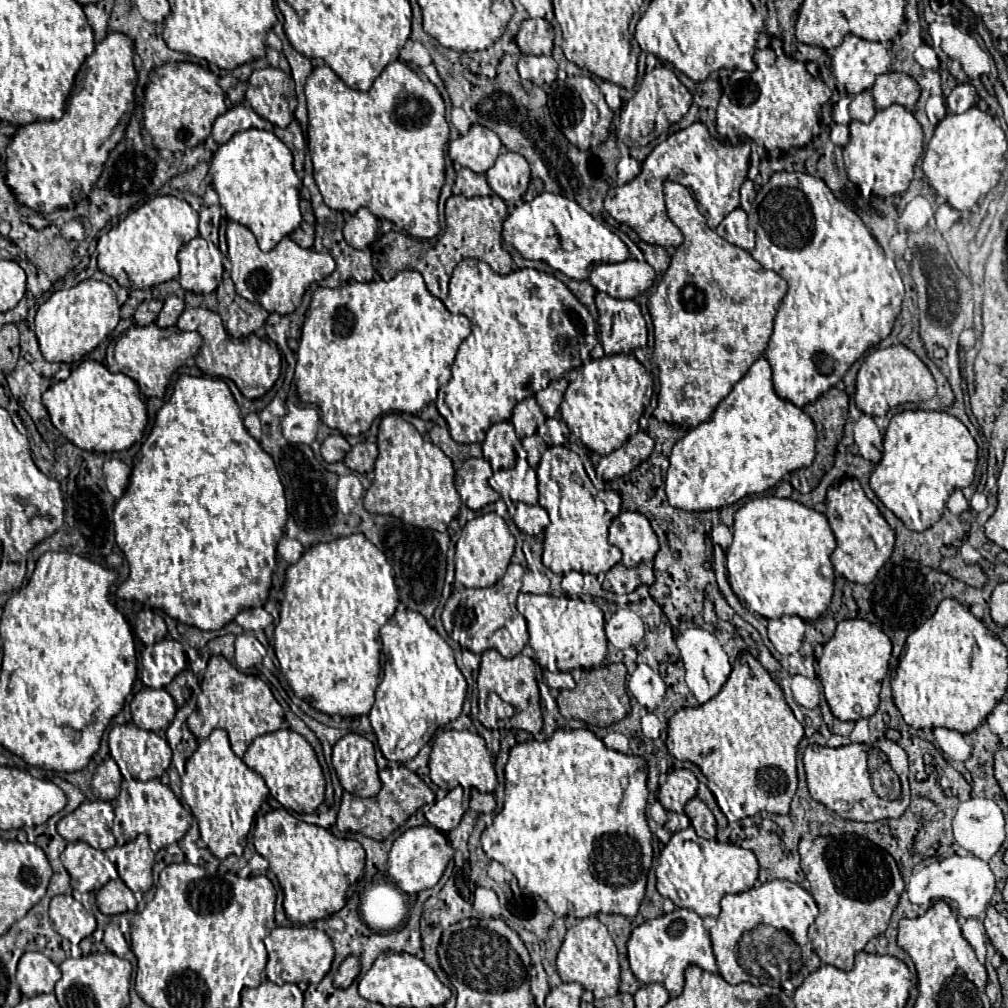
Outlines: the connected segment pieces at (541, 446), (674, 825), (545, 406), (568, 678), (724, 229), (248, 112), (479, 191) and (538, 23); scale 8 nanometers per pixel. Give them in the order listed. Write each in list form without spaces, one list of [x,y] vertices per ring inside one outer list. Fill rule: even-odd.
[[[534,434],[526,437],[526,439],[522,439],[522,446],[527,453],[527,461],[530,463],[530,467],[536,469],[542,453],[547,449],[546,443],[537,434]]]
[[[668,813],[668,821],[666,821],[666,829],[668,829],[670,833],[686,829],[688,826],[690,826],[690,824],[691,824],[690,820],[684,813],[683,814]]]
[[[558,379],[558,381],[552,381],[552,383],[550,383],[546,389],[542,389],[540,393],[534,395],[536,401],[538,401],[538,405],[542,407],[542,413],[544,413],[546,417],[554,417],[554,415],[556,415],[558,405],[560,405],[560,401],[562,401],[562,395],[564,395],[566,387],[568,387],[568,381],[566,381],[566,379]]]
[[[545,670],[543,672],[543,677],[545,683],[550,688],[561,690],[561,689],[573,689],[576,686],[576,682],[574,681],[570,672],[552,673]]]
[[[740,207],[724,217],[724,221],[716,227],[716,233],[744,251],[754,249],[754,231],[748,227],[746,213]]]
[[[234,105],[232,109],[228,109],[224,115],[220,115],[214,121],[214,129],[212,129],[212,139],[216,141],[216,145],[224,145],[234,133],[244,131],[244,129],[266,129],[272,131],[272,123],[268,123],[266,119],[258,117],[250,107],[246,105]]]
[[[462,167],[462,169],[458,171],[456,189],[458,189],[464,197],[476,197],[476,195],[490,195],[490,193],[492,193],[486,177],[480,175],[480,173],[474,173],[474,171],[466,169],[466,167]]]
[[[526,19],[516,35],[516,43],[526,55],[548,55],[552,51],[552,39],[554,29],[550,25],[548,31],[546,19]]]

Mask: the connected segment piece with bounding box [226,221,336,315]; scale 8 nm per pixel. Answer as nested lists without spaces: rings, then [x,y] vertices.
[[[236,221],[228,223],[226,241],[228,241],[228,261],[232,265],[230,275],[236,285],[238,295],[252,303],[260,303],[270,313],[280,313],[280,315],[292,313],[300,305],[306,289],[314,281],[328,277],[336,267],[334,259],[328,253],[302,249],[288,237],[284,237],[276,245],[276,249],[264,253],[258,249],[252,231]]]

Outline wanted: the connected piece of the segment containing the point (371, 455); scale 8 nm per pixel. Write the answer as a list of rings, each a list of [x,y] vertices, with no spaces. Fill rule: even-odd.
[[[362,441],[362,443],[358,443],[356,447],[352,447],[350,453],[346,453],[344,463],[346,463],[352,471],[356,471],[356,473],[370,473],[370,471],[374,469],[376,457],[378,457],[376,443]]]

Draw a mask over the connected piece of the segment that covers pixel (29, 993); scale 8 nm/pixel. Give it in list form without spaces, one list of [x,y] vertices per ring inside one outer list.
[[[24,953],[18,961],[16,981],[26,997],[36,997],[40,993],[52,993],[56,981],[60,979],[60,969],[42,953]]]

